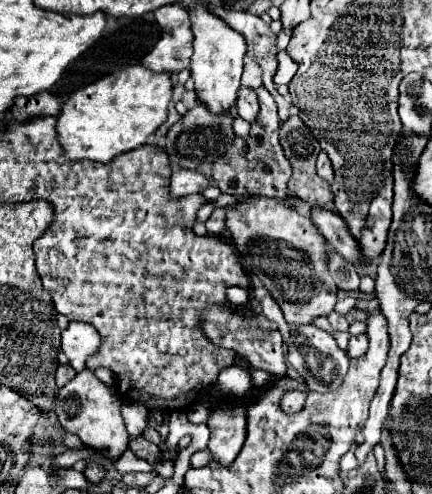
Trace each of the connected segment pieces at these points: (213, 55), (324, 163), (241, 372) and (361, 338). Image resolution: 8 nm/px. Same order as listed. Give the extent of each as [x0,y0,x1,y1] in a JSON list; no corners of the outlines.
[[189,4,247,114],[317,152,333,184],[217,366,253,396],[347,334,369,358]]

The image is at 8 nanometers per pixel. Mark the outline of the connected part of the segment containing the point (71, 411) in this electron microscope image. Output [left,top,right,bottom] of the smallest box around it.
[55,370,129,460]

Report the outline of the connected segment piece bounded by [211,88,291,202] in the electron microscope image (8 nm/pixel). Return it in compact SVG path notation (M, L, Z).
M265 88L255 90L259 96L261 110L257 114L257 120L251 122L251 130L247 138L235 136L233 146L213 162L211 178L219 186L223 194L233 196L267 196L267 198L279 198L283 202L289 202L289 190L287 182L291 178L291 166L289 160L283 154L283 148L279 144L279 116L273 96Z

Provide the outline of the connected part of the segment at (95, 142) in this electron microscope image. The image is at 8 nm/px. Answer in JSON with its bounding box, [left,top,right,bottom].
[57,66,173,162]

